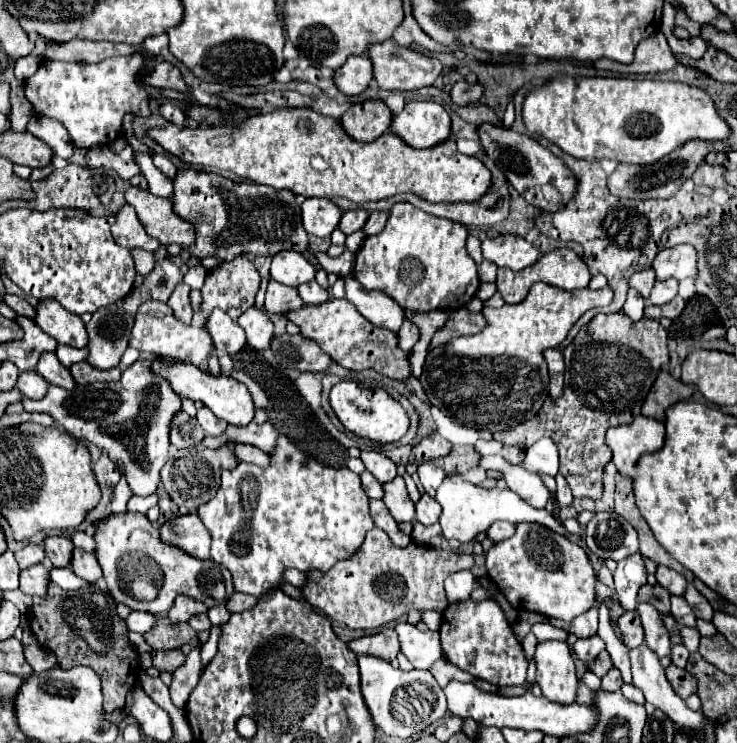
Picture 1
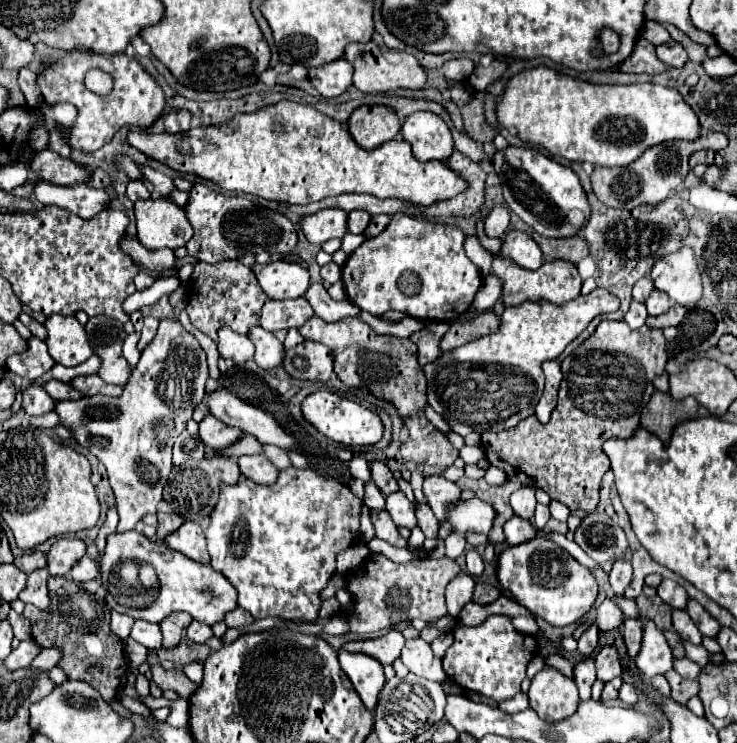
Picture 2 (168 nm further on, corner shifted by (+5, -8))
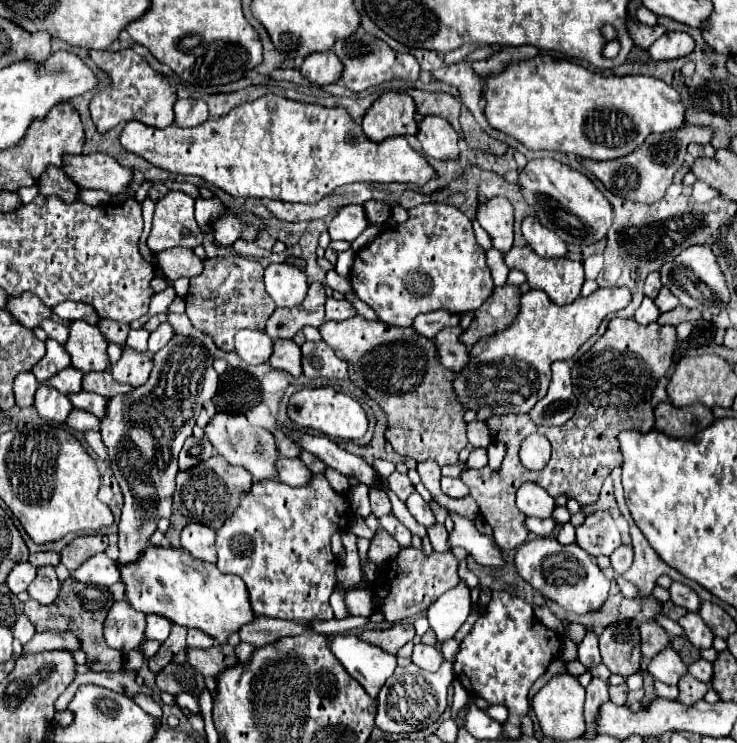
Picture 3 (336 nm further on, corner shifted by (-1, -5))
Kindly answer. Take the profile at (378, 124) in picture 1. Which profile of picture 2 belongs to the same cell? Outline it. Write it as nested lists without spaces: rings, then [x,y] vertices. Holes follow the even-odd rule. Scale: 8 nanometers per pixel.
[[[360,106],[348,118],[348,132],[360,148],[372,150],[400,132],[400,120],[392,108]]]

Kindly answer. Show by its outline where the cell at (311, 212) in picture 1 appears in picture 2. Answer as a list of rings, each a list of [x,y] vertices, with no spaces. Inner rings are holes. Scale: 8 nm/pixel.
[[[324,208],[324,210],[318,210],[316,214],[302,216],[298,220],[298,228],[304,232],[308,242],[322,244],[330,238],[342,238],[348,232],[346,218],[348,214],[338,208]]]

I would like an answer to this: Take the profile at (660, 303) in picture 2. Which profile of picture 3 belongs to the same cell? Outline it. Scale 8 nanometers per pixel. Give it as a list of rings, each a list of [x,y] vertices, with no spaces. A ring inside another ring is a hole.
[[[662,287],[660,293],[658,293],[658,297],[654,299],[654,303],[664,313],[664,311],[672,311],[678,305],[678,299],[672,295],[672,291],[668,291],[668,287]]]

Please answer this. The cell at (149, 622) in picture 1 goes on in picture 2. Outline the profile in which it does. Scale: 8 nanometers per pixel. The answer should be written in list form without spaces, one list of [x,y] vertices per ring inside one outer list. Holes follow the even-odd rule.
[[[136,620],[134,626],[132,626],[132,632],[130,636],[144,644],[148,650],[154,650],[162,644],[162,634],[160,634],[160,626],[158,624],[152,624],[152,622],[142,622],[142,620]]]

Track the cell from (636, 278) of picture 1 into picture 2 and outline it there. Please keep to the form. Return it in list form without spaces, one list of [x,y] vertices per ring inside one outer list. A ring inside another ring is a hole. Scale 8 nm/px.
[[[640,278],[636,284],[634,284],[634,290],[632,290],[632,298],[638,300],[638,302],[646,302],[646,298],[650,296],[650,292],[654,290],[654,284],[650,278]]]

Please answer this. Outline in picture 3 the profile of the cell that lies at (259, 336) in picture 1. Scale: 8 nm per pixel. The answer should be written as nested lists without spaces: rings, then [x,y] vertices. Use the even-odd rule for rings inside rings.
[[[278,339],[274,341],[274,353],[270,357],[272,369],[280,369],[290,373],[292,377],[302,375],[302,365],[300,365],[300,347],[290,341],[290,339]]]

